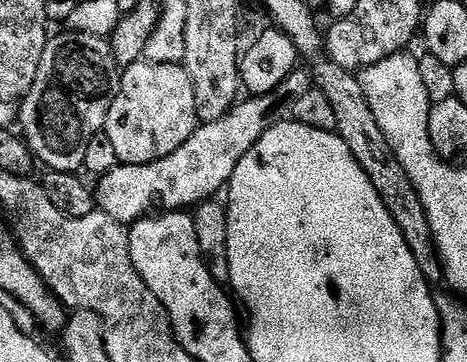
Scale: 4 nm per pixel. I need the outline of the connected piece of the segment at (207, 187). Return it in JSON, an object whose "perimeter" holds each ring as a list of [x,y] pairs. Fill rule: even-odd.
{"perimeter":[[[303,69],[294,70],[290,73],[290,77],[286,77],[286,81],[282,81],[282,85],[278,85],[278,89],[237,102],[236,106],[228,110],[226,117],[218,117],[218,121],[200,123],[196,132],[178,149],[174,149],[170,157],[162,157],[158,162],[146,165],[121,163],[119,167],[110,169],[110,173],[99,176],[97,183],[100,184],[95,184],[97,208],[104,214],[114,217],[114,221],[131,225],[139,219],[151,216],[153,212],[167,213],[192,209],[198,203],[204,203],[207,199],[219,196],[219,191],[221,194],[227,188],[228,182],[232,180],[234,169],[238,169],[238,161],[242,161],[242,157],[246,157],[246,153],[254,149],[262,133],[266,133],[274,125],[291,120],[294,105],[298,105],[298,100],[306,97],[306,93],[313,90],[313,87],[314,79],[309,72],[307,75]]]}

